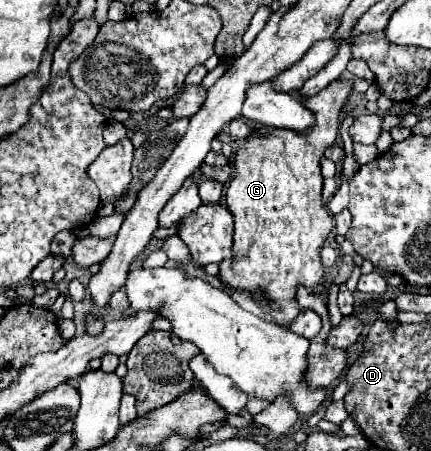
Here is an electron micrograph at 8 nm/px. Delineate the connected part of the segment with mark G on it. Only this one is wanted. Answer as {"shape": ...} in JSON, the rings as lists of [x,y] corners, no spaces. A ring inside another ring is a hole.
{"shape":[[[333,81],[315,97],[303,101],[303,105],[309,107],[317,117],[315,127],[309,133],[261,127],[267,133],[265,139],[249,137],[245,143],[237,147],[237,157],[235,157],[237,175],[231,179],[225,191],[227,207],[235,217],[235,235],[233,235],[233,257],[225,259],[219,265],[219,279],[229,289],[259,295],[261,299],[257,303],[265,313],[265,317],[271,319],[275,325],[283,325],[287,329],[291,321],[301,313],[297,305],[299,285],[303,285],[309,293],[315,293],[319,291],[319,285],[323,285],[325,281],[319,251],[333,227],[333,217],[327,213],[321,197],[323,191],[321,157],[327,147],[335,145],[335,139],[339,135],[339,113],[351,91],[353,91],[351,81]]]}

